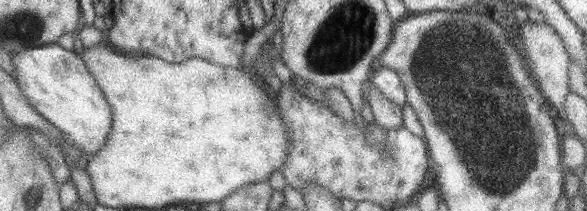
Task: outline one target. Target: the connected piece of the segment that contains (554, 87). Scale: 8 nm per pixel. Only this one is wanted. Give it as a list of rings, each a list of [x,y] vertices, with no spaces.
[[[530,20],[516,26],[518,28],[518,37],[521,41],[523,54],[529,62],[528,74],[536,82],[537,90],[543,94],[543,97],[554,109],[558,115],[562,110],[562,102],[565,95],[569,93],[569,84],[567,84],[567,65],[570,58],[564,49],[559,36],[545,23],[533,23]]]

